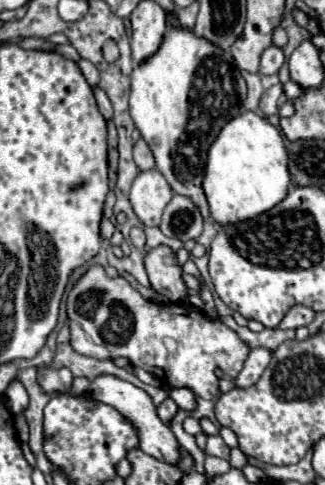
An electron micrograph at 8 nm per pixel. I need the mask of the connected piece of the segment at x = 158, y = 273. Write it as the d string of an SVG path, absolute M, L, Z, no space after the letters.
M157 246L145 254L145 270L153 290L167 296L171 302L181 302L187 296L183 270L169 246Z

